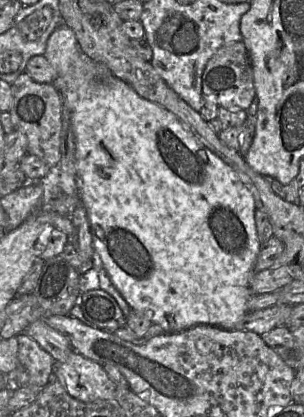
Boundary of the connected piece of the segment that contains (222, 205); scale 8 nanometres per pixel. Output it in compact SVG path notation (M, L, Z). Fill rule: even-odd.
M65 23L50 35L43 55L57 72L57 78L52 85L61 95L62 109L65 105L72 113L80 199L87 211L93 248L99 255L113 285L131 309L146 314L153 324L163 329L164 334L178 333L198 325L212 325L224 330L234 330L248 313L247 303L253 295L250 282L255 273L255 263L262 246L257 235L256 206L250 189L229 165L201 144L173 113L142 98L130 85L116 77L101 81L97 73L96 62L81 50L74 32Z

